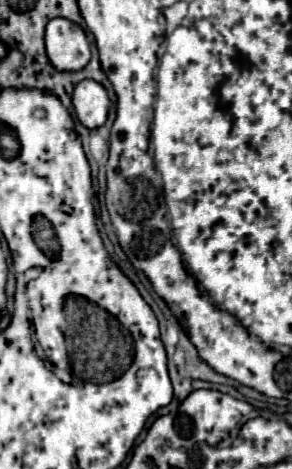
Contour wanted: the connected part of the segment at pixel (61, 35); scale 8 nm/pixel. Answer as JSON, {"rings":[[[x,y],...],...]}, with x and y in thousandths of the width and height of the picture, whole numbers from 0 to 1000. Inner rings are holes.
{"rings":[[[226,38],[171,43],[158,55],[158,115],[199,154],[281,149],[308,132],[288,64]]]}

